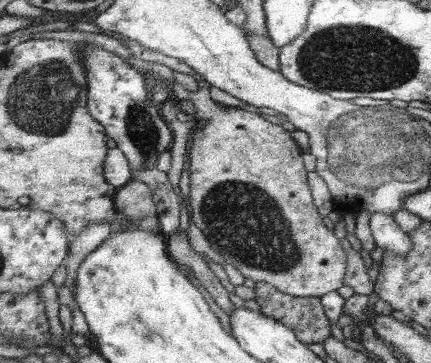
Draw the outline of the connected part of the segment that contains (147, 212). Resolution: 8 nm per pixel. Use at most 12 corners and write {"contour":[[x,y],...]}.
{"contour":[[133,180],[117,189],[117,212],[137,223],[156,216],[150,185]]}

